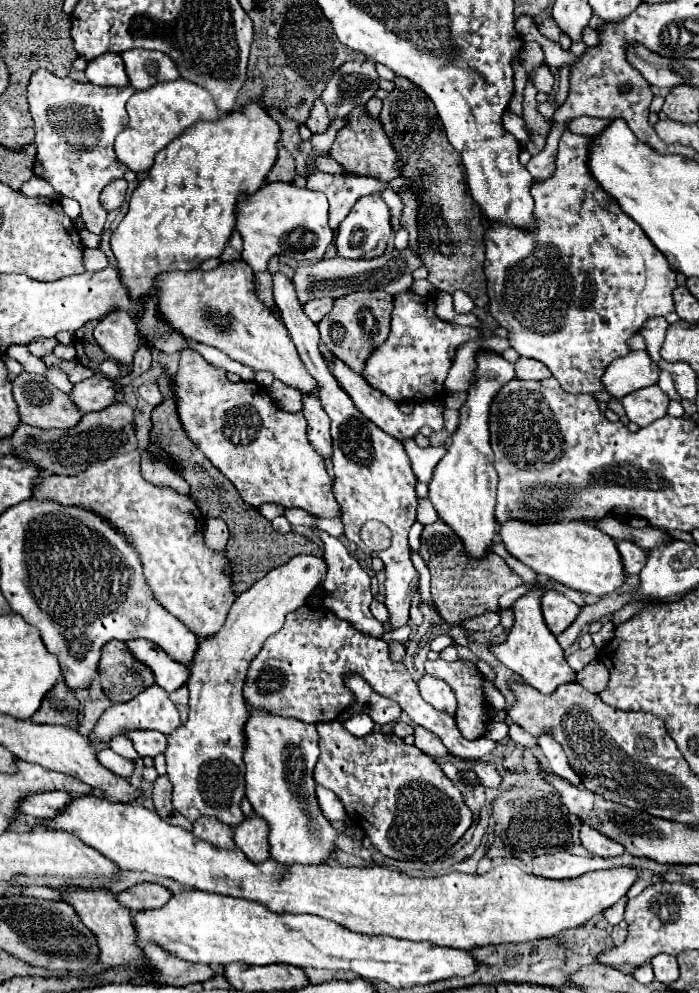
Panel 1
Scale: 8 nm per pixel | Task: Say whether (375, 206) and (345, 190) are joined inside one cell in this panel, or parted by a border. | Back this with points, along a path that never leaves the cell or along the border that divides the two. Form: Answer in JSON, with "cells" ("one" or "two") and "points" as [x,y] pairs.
{"cells":"two","points":[[335,231],[339,228],[340,222],[348,216],[352,206],[362,196],[381,193]]}

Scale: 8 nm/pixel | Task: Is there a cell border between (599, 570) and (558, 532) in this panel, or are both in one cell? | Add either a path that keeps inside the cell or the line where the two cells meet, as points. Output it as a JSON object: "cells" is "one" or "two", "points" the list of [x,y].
{"cells":"one","points":[[580,552]]}

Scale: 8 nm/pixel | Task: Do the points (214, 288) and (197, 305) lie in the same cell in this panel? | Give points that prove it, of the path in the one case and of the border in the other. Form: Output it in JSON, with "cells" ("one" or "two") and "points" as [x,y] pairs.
{"cells":"one","points":[[207,296]]}

